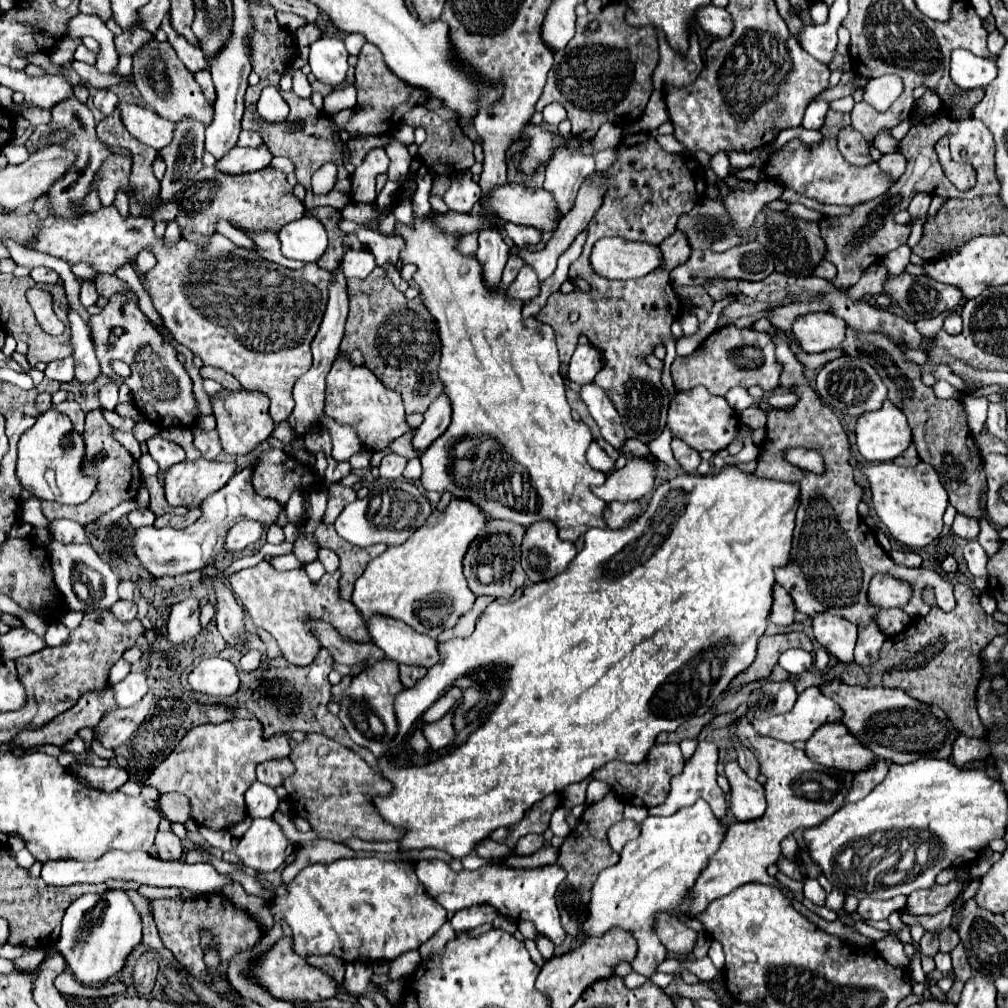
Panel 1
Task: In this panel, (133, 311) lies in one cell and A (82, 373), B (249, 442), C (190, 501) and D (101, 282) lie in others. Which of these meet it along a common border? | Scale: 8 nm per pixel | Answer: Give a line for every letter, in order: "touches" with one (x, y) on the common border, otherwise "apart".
A: touches (94, 348)
B: touches (219, 439)
C: touches (208, 459)
D: touches (118, 294)

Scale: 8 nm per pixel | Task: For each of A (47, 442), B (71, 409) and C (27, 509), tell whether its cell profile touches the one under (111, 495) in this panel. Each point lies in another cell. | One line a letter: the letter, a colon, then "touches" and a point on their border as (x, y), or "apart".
A: touches (85, 473)
B: touches (84, 423)
C: touches (43, 512)

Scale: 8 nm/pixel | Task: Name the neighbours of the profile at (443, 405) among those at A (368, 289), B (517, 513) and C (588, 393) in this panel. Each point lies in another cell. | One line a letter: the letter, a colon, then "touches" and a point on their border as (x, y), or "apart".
A: touches (431, 403)
B: touches (447, 426)
C: apart

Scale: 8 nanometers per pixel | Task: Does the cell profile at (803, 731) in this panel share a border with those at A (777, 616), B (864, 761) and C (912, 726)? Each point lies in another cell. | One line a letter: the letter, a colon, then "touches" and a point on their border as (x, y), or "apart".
A: apart
B: touches (821, 726)
C: touches (836, 702)

